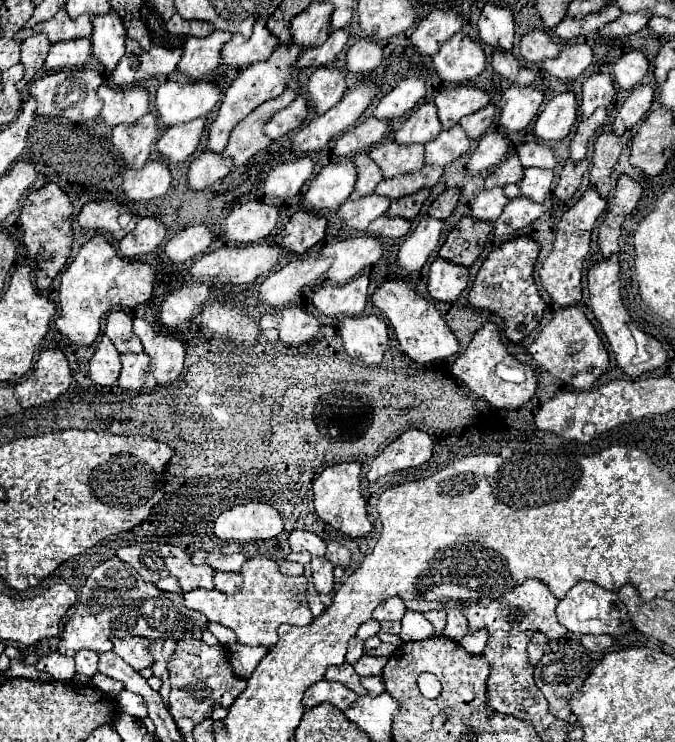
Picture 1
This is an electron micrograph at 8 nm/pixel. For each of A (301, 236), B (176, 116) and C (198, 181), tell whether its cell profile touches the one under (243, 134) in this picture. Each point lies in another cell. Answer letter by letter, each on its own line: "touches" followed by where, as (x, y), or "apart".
A: apart
B: apart
C: touches (228, 157)

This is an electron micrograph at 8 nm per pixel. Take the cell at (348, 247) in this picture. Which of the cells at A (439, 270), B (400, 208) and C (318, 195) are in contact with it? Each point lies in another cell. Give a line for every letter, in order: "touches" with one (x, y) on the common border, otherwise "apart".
A: apart
B: apart
C: apart

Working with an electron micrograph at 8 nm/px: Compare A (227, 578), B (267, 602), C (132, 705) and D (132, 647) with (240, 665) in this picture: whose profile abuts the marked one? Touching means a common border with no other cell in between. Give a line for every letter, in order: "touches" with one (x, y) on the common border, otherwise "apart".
A: apart
B: touches (252, 645)
C: apart
D: apart

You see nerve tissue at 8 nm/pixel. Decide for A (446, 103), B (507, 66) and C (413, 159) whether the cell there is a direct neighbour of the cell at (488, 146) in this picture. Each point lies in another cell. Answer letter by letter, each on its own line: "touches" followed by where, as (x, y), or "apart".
A: apart
B: apart
C: apart

